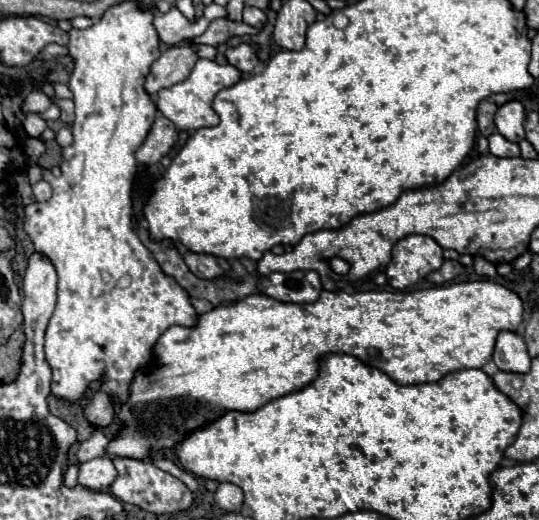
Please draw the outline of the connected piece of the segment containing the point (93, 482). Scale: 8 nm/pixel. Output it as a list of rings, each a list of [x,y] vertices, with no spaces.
[[[98,457],[80,465],[78,483],[92,491],[106,491],[114,479],[116,479],[116,467],[108,457]]]

